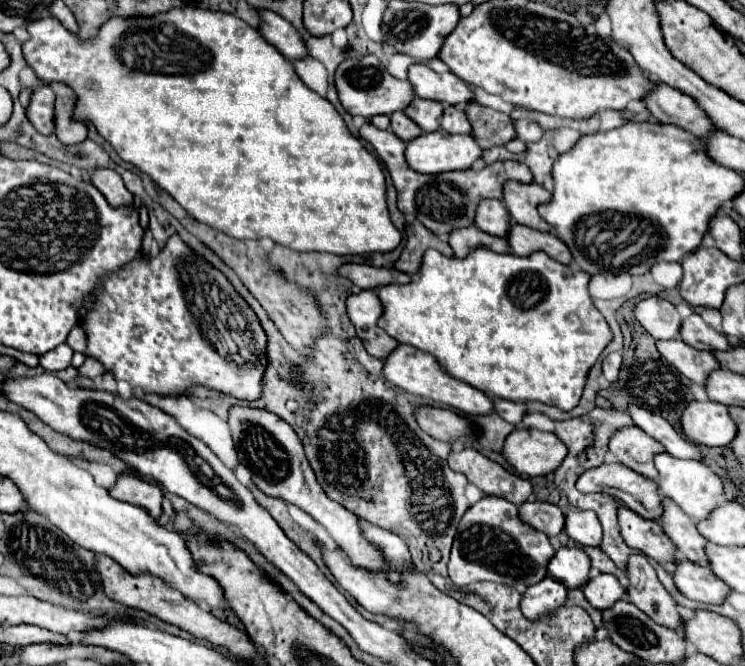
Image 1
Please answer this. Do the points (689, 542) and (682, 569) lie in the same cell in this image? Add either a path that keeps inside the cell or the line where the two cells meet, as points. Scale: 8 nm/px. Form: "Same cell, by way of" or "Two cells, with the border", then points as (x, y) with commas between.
Two cells, with the border (677, 557), (688, 559), (689, 561), (693, 561), (693, 563), (698, 563), (699, 565), (708, 566)

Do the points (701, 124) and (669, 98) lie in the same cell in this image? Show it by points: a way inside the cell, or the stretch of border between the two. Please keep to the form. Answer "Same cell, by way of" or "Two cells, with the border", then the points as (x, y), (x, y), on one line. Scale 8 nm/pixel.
Same cell, by way of (682, 115)

